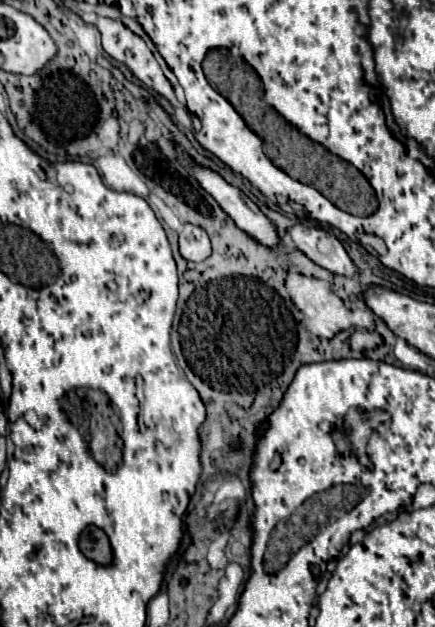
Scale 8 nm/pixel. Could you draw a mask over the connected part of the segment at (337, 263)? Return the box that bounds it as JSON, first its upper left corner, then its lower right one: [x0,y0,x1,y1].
[286,224,358,276]

